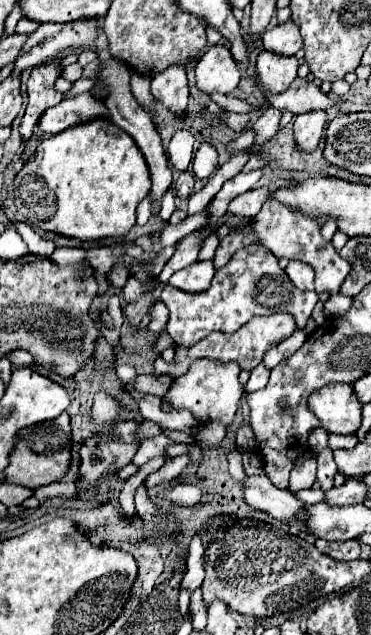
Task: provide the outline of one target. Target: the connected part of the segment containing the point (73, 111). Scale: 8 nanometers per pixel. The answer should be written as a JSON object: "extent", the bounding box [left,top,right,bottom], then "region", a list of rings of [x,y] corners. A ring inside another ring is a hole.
{"extent":[38,92,108,134],"region":[[[90,92],[72,96],[58,106],[48,108],[38,122],[38,130],[42,134],[58,134],[74,124],[88,122],[94,118],[108,118],[108,110],[102,100],[92,98]]]}

